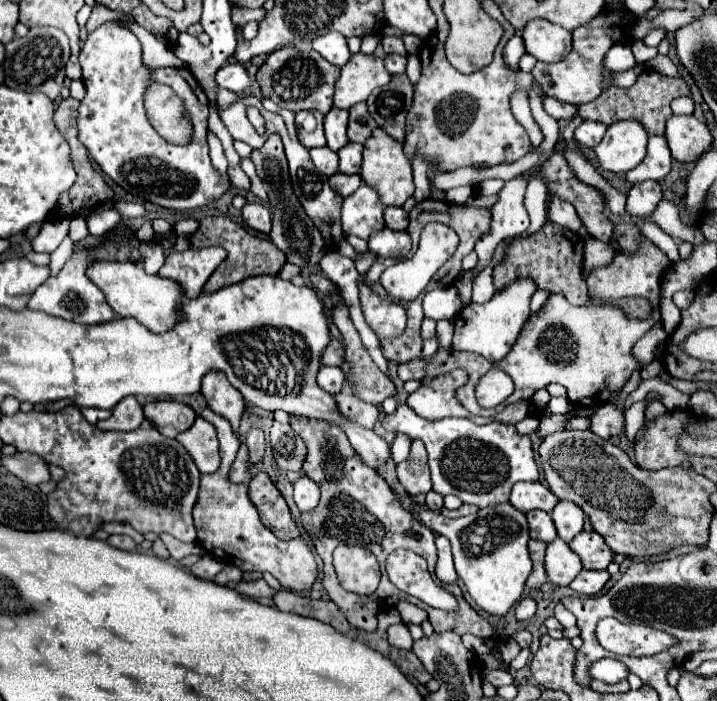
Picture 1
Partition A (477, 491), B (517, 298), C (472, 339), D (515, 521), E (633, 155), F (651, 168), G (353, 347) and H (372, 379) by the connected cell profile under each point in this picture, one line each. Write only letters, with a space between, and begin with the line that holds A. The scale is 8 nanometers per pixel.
A
B C
D
E
F
G H

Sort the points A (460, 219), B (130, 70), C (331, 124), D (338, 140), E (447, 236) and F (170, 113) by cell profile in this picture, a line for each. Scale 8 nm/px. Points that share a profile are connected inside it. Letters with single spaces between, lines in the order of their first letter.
A
B
C D
E
F

